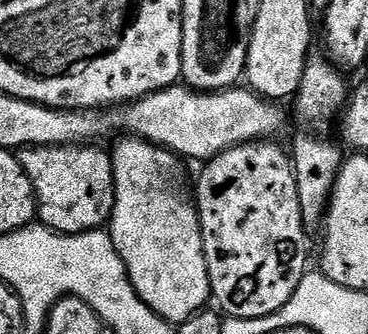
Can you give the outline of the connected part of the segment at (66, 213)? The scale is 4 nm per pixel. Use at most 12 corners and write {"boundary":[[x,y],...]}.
{"boundary":[[89,144],[17,150],[36,217],[55,233],[102,229],[114,162]]}

